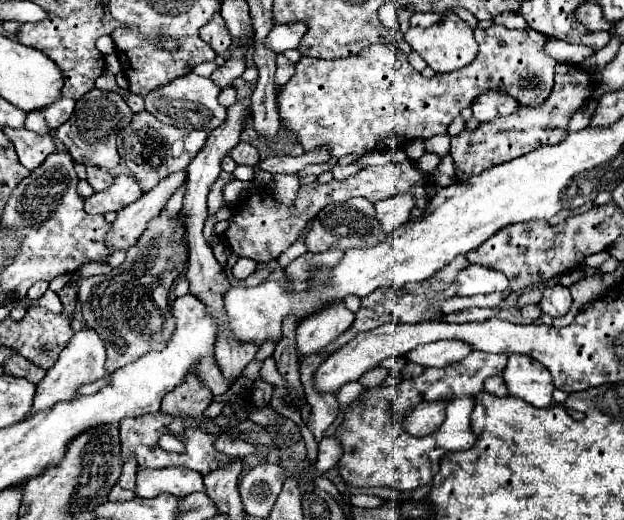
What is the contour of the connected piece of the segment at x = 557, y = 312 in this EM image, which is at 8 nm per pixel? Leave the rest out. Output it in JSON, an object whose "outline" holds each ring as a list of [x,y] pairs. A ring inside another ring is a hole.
{"outline":[[[555,284],[555,286],[549,286],[545,288],[543,296],[541,296],[541,302],[539,302],[539,308],[549,314],[551,318],[559,318],[559,316],[565,316],[571,308],[571,294],[569,294],[569,288],[561,286],[561,284]]]}

